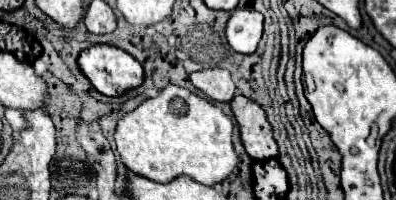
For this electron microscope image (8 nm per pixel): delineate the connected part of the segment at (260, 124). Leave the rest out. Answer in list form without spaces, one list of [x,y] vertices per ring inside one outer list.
[[[235,96],[231,110],[241,128],[241,140],[253,160],[269,160],[279,156],[279,146],[273,138],[271,124],[265,118],[265,110],[245,96]]]

